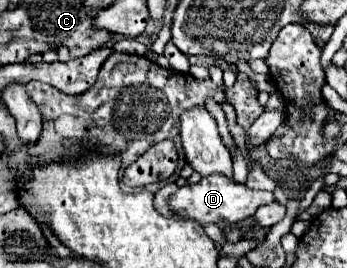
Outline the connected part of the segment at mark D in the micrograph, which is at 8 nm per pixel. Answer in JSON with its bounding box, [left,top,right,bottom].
[168,175,276,225]

